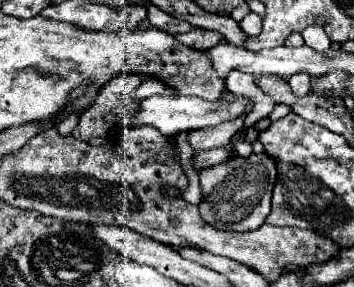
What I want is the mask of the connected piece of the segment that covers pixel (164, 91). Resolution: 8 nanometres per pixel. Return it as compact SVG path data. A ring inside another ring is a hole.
M144 77L140 89L134 91L132 95L134 95L134 99L142 101L142 99L146 99L150 95L174 95L174 91L170 87L166 87L166 85L162 85L162 81L158 81L154 77Z

